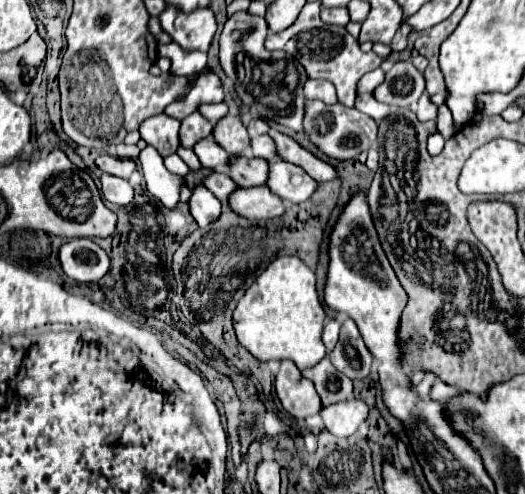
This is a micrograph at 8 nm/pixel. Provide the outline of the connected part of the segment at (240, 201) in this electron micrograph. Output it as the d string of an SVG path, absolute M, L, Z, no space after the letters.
M265 185L259 187L237 187L229 195L229 209L245 219L273 219L283 215L283 201L273 195Z

